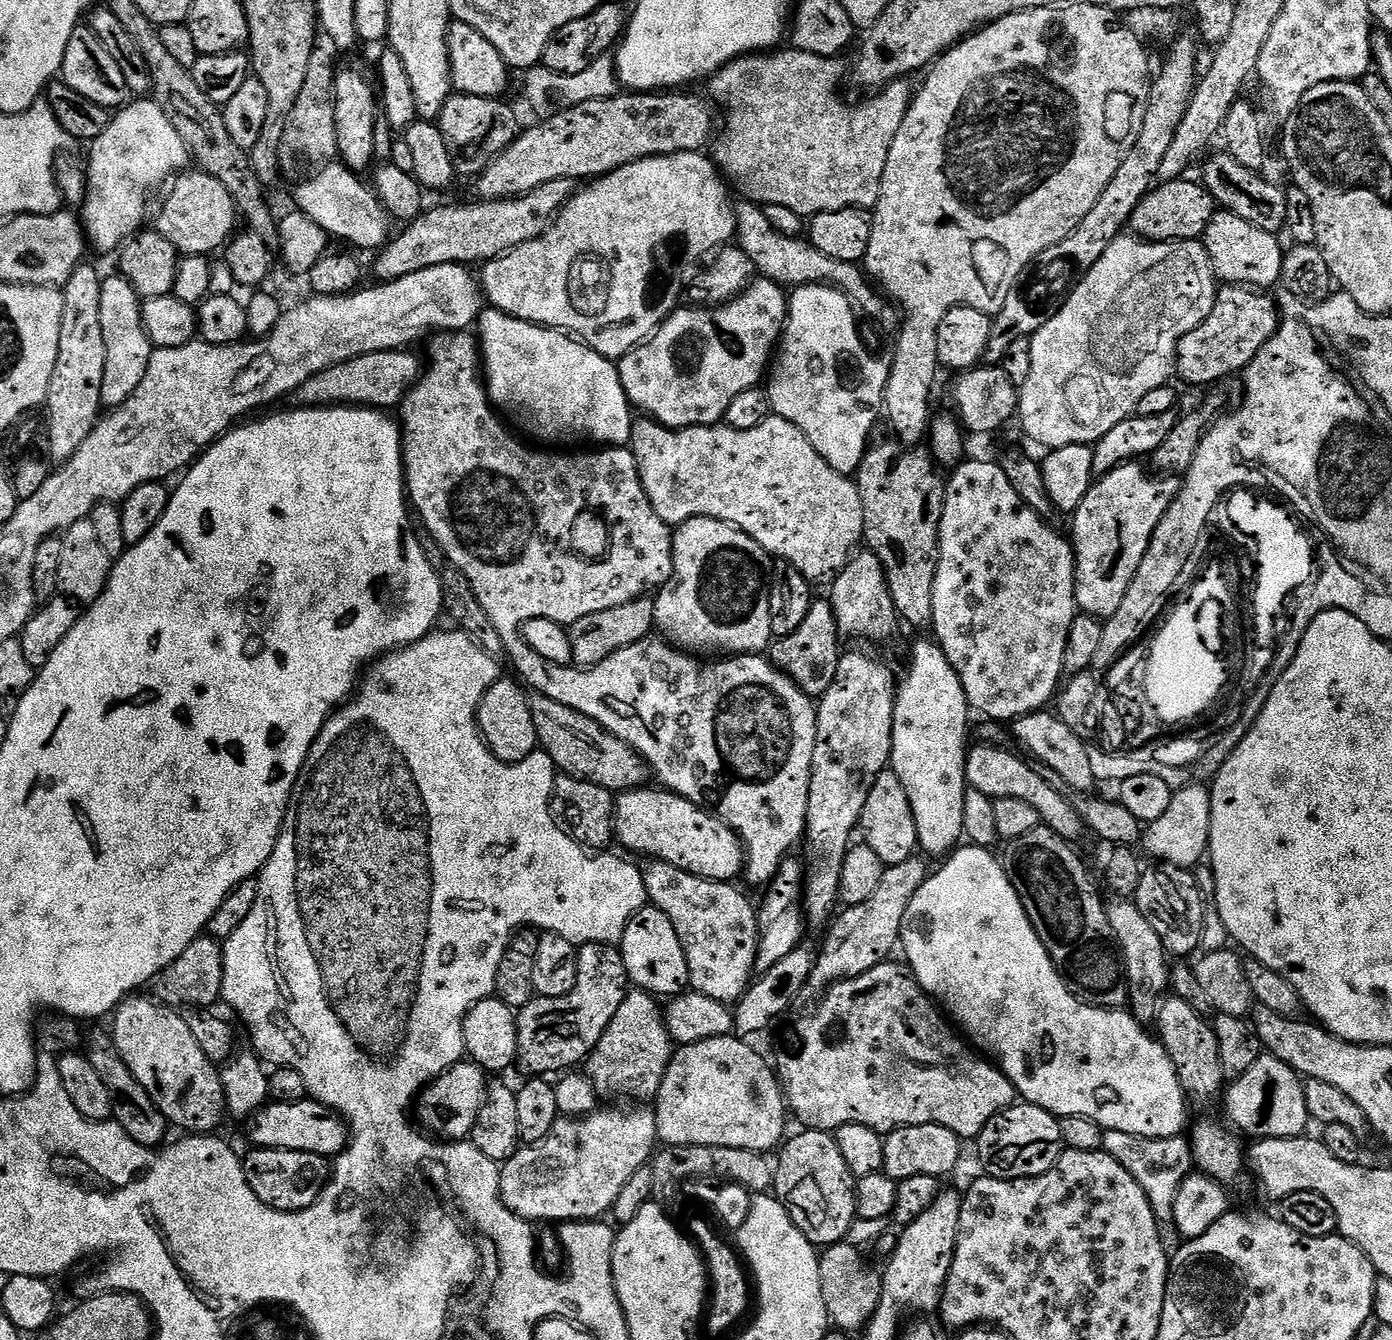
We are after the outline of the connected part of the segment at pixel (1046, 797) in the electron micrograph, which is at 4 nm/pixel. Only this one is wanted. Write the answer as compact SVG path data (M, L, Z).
M981 743L980 748L973 747L968 754L966 762L966 774L968 775L968 787L978 790L982 794L992 797L993 800L1002 798L1018 798L1022 802L1034 806L1038 810L1041 821L1047 827L1053 828L1063 840L1076 842L1080 835L1086 832L1086 827L1080 816L1075 813L1069 797L1058 794L1050 782L1038 778L1038 774L1032 768L1031 763L1023 755L1015 756L1004 746Z

